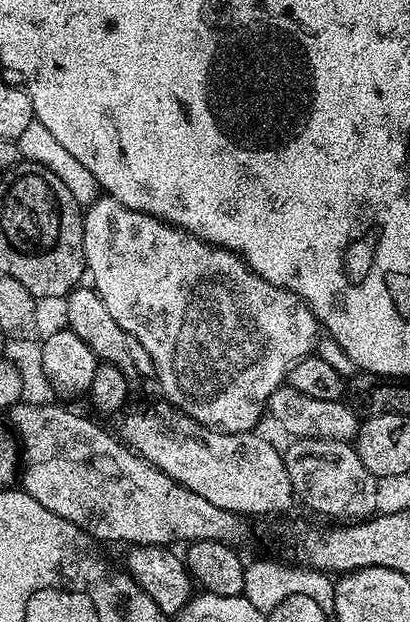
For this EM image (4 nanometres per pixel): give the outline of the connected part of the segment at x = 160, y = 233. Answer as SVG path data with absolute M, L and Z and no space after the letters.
M105 194L99 195L98 199L85 209L82 229L88 276L94 279L92 287L104 302L104 306L108 306L108 314L116 318L116 326L120 326L130 339L140 342L140 346L144 346L144 350L152 354L154 376L166 395L163 396L165 403L180 409L184 414L188 414L188 418L200 422L205 428L217 428L219 432L248 432L257 429L258 419L267 411L267 404L273 392L287 383L292 366L305 356L311 355L320 339L319 322L305 300L301 300L294 292L284 290L280 286L272 286L272 282L260 278L260 274L252 271L246 265L246 261L235 252L218 248L214 244L205 244L191 232L185 232L184 229L176 228L155 216L132 210Z

